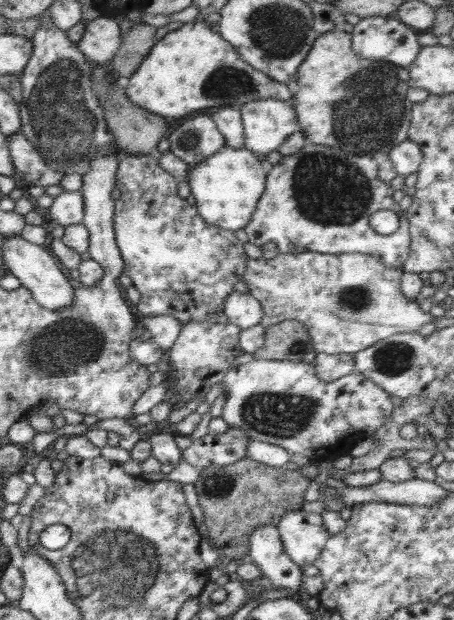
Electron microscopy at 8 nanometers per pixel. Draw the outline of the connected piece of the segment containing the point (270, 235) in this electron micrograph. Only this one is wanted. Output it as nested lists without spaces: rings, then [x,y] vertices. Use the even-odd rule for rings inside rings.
[[[306,144],[300,151],[283,156],[270,169],[266,178],[266,191],[260,197],[254,214],[246,229],[248,242],[256,247],[274,242],[282,253],[315,252],[320,254],[365,254],[382,261],[388,268],[402,267],[410,252],[411,236],[409,222],[399,203],[392,199],[393,189],[379,178],[379,158],[363,155],[348,155],[340,149],[324,145]],[[390,209],[398,215],[400,225],[392,235],[380,235],[370,227],[370,217],[376,211]]]

